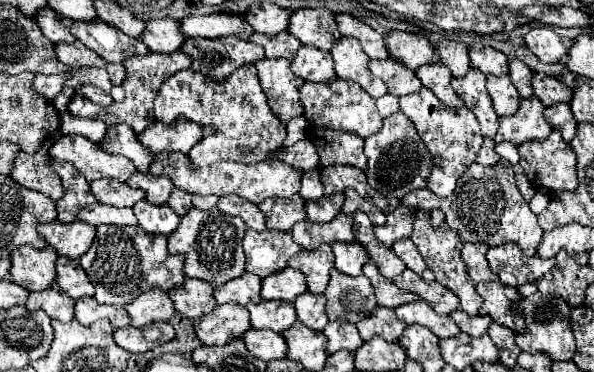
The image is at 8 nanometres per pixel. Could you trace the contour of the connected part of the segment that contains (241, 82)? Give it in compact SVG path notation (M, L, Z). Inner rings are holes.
M244 65L236 69L222 83L212 83L192 69L174 73L166 83L162 83L154 101L154 114L157 121L171 124L177 116L186 115L190 121L202 127L212 127L214 133L190 149L190 159L198 167L208 167L216 161L238 161L256 163L268 159L268 153L282 145L286 139L286 127L272 113L266 95L260 89L256 67Z

